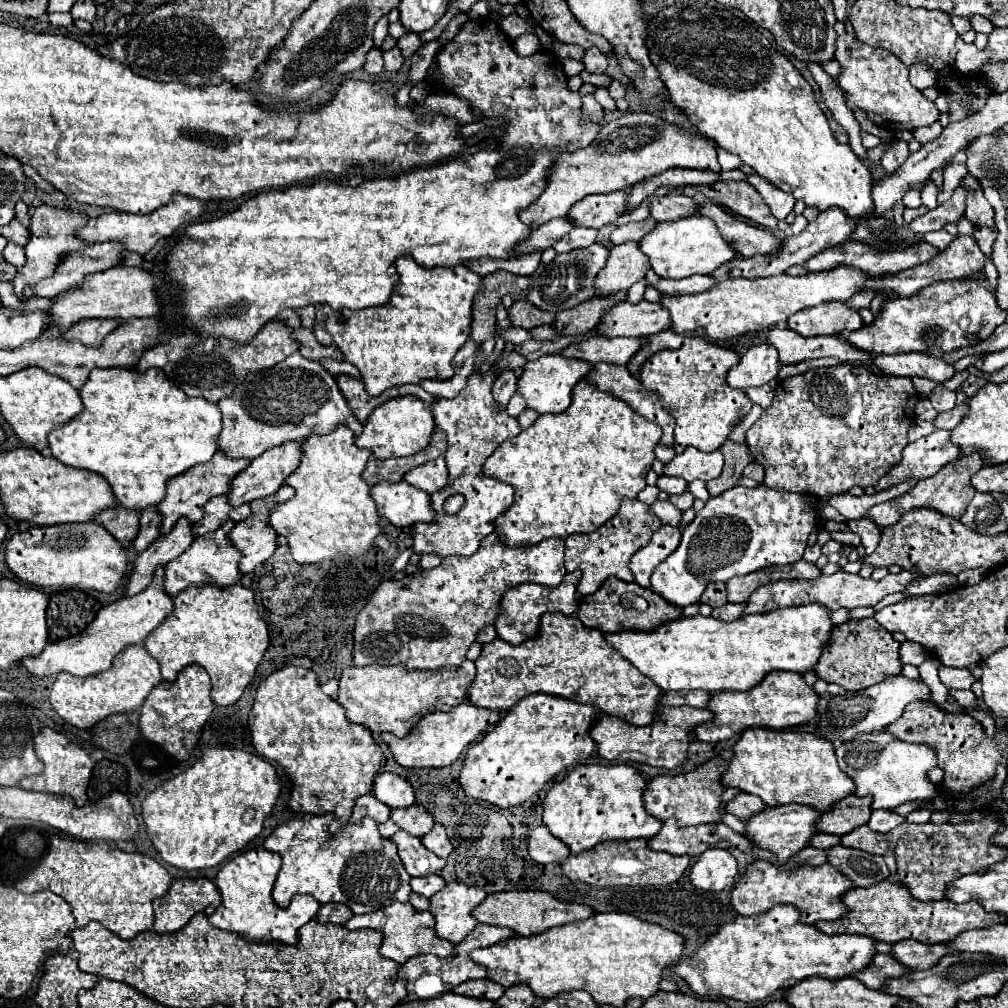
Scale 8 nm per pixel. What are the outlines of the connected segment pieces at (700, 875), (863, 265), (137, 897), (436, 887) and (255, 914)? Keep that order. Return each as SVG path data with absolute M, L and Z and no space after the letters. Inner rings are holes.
M707 849L693 863L689 879L701 891L729 889L737 879L737 861L727 849Z
M845 241L845 245L835 245L835 247L829 247L817 255L813 255L811 259L805 261L807 265L807 271L827 271L827 269L835 269L839 265L849 265L853 269L859 269L863 273L869 273L869 275L887 275L887 273L897 273L897 271L903 271L903 269L909 269L913 265L919 265L919 263L925 263L925 261L931 261L933 255L937 255L939 251L929 245L929 243L919 243L915 247L907 247L907 249L873 249L869 245L863 245L859 241Z
M53 835L49 851L25 879L15 885L21 893L51 891L61 895L73 909L77 927L99 921L121 939L133 939L153 927L153 899L169 889L169 873L153 857L125 853L109 843L83 841L69 835Z
M427 875L427 877L413 877L411 879L411 887L415 893L431 899L437 891L441 891L441 887L445 887L445 881L439 875Z
M263 847L239 853L237 857L229 859L215 877L215 885L221 893L221 905L213 915L209 915L209 923L217 929L237 933L247 941L297 945L299 927L311 921L321 905L317 905L317 901L313 901L311 897L293 897L289 909L277 909L277 905L273 905L271 889L279 867L281 857L277 857L277 853L269 853Z

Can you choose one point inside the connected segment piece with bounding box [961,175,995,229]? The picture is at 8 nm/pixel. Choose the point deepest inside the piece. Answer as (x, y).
(977, 210)

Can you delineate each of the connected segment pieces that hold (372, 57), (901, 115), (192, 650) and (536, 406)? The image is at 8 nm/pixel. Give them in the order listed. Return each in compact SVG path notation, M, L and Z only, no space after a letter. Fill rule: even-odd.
M371 49L367 53L367 61L363 65L363 69L369 73L369 75L379 75L383 71L383 57L381 57L381 51L379 49Z
M845 33L837 37L837 49L835 49L835 61L841 67L841 73L837 75L837 85L845 93L845 101L849 107L861 109L867 113L867 117L879 125L889 129L917 129L927 127L939 119L939 111L935 103L925 99L921 91L917 91L907 75L909 69L887 49L869 47L861 43L853 33Z
M239 583L221 589L217 585L205 585L205 589L181 591L173 599L173 611L145 639L147 653L161 665L163 681L175 681L183 667L197 663L211 677L211 699L217 705L233 705L239 701L267 647L269 631L257 613L255 595Z
M543 355L537 361L527 361L523 367L523 375L517 379L517 393L527 403L527 409L533 409L537 413L561 413L569 407L571 399L571 389L577 381L589 373L593 365L587 361L577 361L577 359L565 359L561 355Z

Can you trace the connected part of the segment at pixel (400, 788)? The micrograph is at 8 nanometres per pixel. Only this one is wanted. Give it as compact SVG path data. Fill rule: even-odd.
M379 773L373 781L373 797L387 807L409 807L415 803L415 793L409 781L393 773Z

